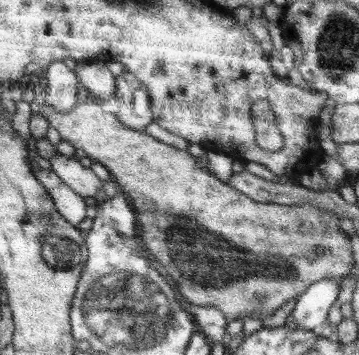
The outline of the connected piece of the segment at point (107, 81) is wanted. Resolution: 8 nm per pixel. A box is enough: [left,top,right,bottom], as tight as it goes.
[73,59,116,101]

